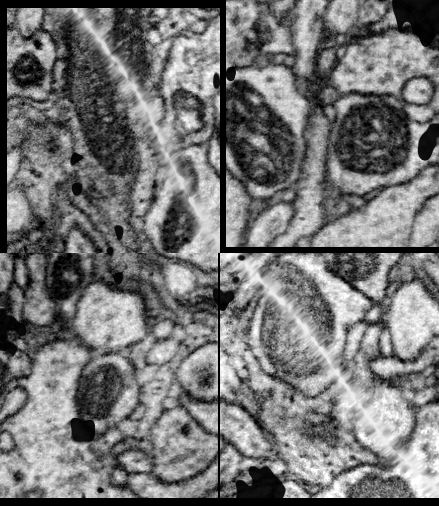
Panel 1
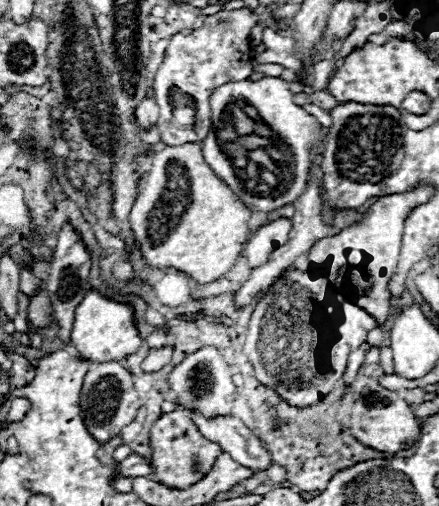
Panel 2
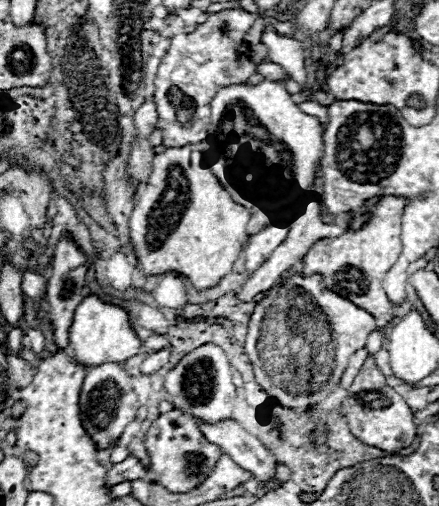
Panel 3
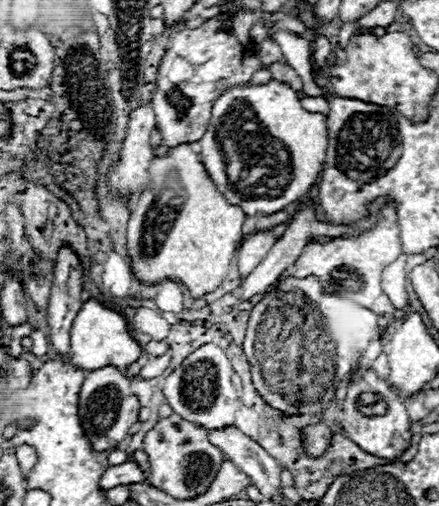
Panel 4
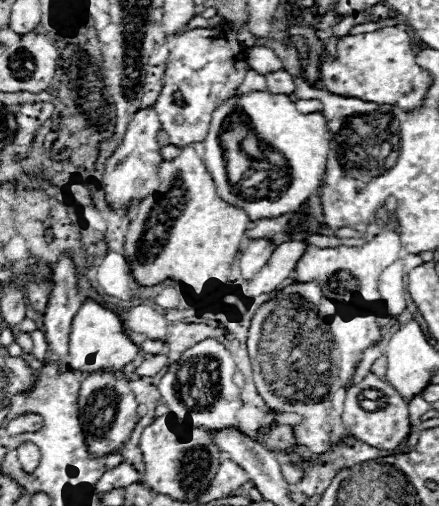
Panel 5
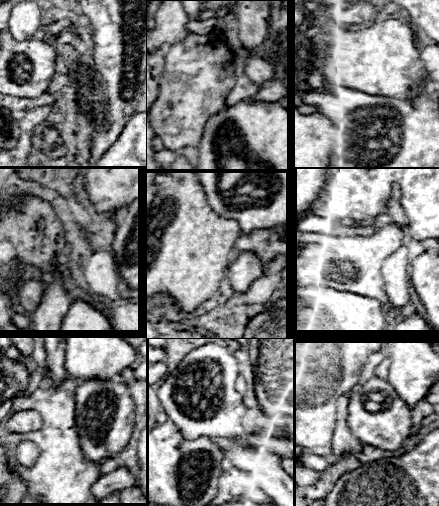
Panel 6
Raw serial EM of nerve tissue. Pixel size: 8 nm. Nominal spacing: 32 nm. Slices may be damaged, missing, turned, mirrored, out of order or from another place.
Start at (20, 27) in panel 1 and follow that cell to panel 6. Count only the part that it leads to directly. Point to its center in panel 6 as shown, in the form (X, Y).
(24, 20)

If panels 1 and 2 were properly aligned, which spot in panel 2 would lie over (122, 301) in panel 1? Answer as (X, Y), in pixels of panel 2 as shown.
(118, 308)

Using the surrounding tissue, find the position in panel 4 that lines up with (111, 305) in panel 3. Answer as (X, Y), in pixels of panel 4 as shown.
(113, 308)

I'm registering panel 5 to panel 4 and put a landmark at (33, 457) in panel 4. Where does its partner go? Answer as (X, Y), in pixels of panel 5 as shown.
(36, 459)

